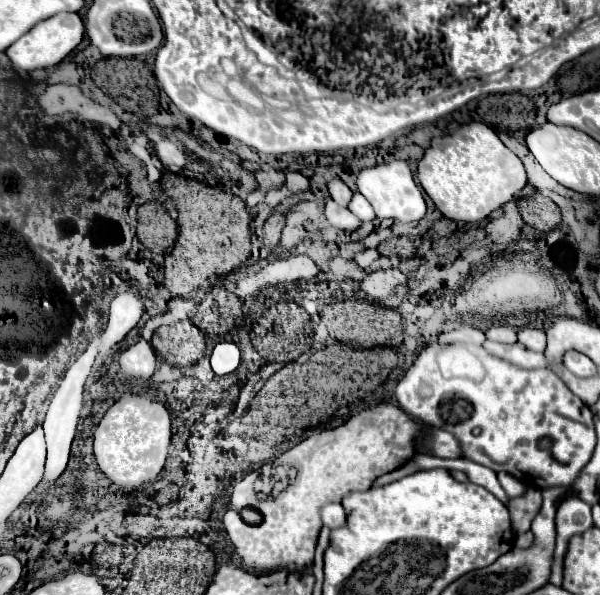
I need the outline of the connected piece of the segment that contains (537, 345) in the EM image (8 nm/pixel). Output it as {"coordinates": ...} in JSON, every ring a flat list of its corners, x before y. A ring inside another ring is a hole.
{"coordinates":[[521,329,519,331,519,343,533,351,545,351,547,347,547,337,543,329]]}

